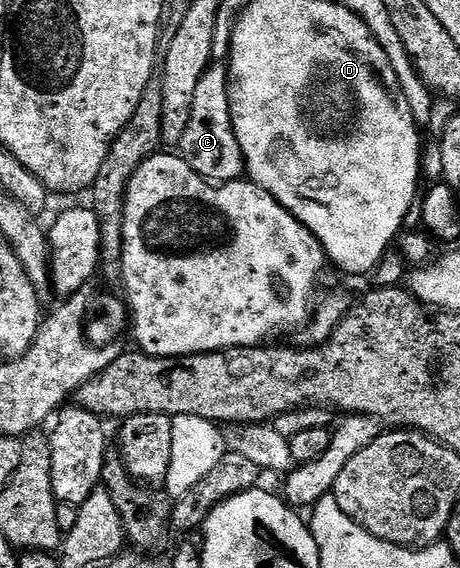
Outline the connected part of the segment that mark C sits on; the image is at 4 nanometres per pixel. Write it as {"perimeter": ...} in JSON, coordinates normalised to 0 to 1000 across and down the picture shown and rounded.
{"perimeter":[[[454,118],[437,144],[428,144],[428,165],[420,165],[420,201],[411,201],[411,224],[402,227],[402,243],[385,261],[404,289],[446,319],[507,324],[530,308],[524,257],[515,250],[502,215],[491,118]]]}

